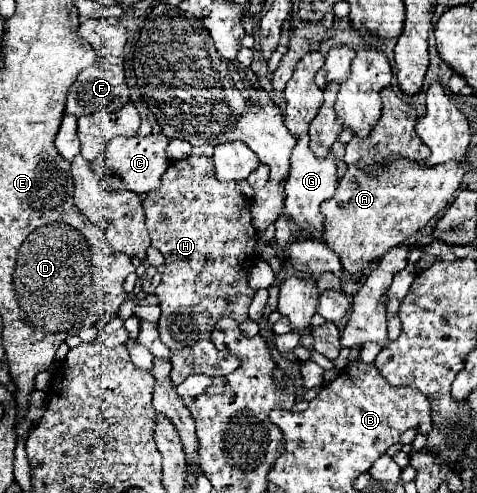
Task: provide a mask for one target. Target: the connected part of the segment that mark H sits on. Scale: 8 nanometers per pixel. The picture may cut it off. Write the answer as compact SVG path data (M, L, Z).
M210 157L172 161L162 179L162 187L146 195L144 209L152 247L164 255L166 265L154 293L162 307L160 339L172 353L172 383L178 385L194 373L228 375L240 363L234 355L214 347L210 331L222 317L244 323L256 293L248 287L248 271L256 259L256 231L250 223L248 203L238 183L222 183L214 177Z

